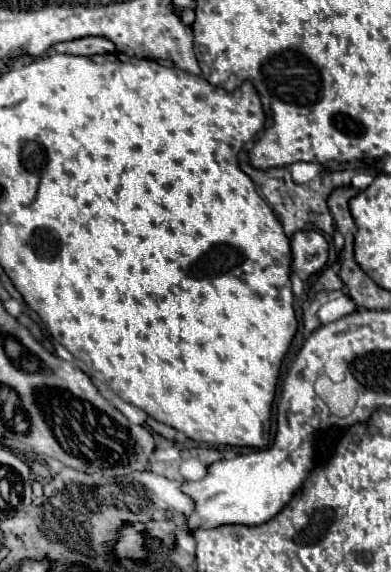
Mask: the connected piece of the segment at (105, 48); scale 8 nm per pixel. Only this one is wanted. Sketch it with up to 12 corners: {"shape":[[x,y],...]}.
{"shape":[[99,36],[55,44],[61,54],[93,56],[115,52],[113,42]]}

